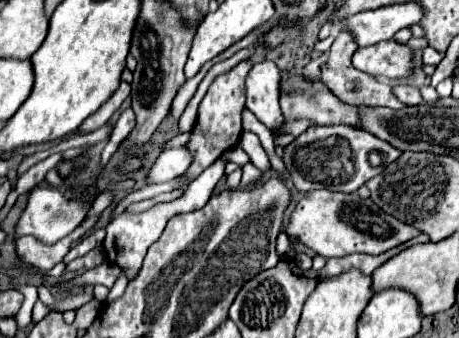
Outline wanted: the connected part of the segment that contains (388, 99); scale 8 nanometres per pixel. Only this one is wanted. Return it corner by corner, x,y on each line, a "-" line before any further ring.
339,32
339,36
335,38
335,42
333,42
333,46
329,50
327,62
321,68
321,80
327,84
327,88
331,88
333,94
337,94
339,98
343,98
343,102
351,102
351,104
357,104
357,106
361,106
361,104
367,104
367,106
389,106
389,108
395,108
395,110
397,108
405,108
407,104
399,102
393,96
389,84
379,82
377,78
373,78
373,76
369,76
369,74
359,72
359,70
353,68
351,56
353,56
355,50
357,50
357,46
355,46
353,38
349,34

